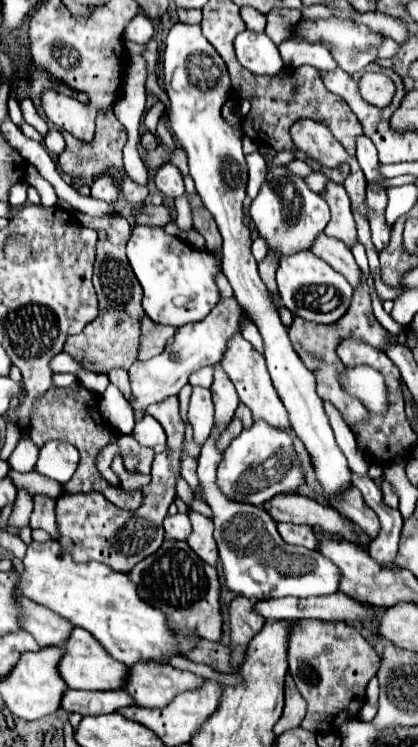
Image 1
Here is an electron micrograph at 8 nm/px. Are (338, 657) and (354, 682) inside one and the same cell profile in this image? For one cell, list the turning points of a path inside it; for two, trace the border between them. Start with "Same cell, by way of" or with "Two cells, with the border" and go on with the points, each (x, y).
Same cell, by way of (344, 677)

